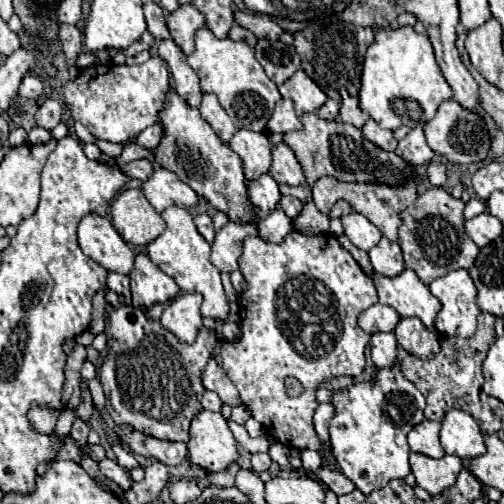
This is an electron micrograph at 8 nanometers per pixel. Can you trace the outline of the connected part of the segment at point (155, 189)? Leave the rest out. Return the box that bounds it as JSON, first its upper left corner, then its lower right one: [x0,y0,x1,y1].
[142,166,198,212]

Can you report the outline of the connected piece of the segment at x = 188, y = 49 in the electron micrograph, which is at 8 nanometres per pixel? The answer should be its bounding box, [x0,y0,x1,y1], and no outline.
[166,4,204,54]

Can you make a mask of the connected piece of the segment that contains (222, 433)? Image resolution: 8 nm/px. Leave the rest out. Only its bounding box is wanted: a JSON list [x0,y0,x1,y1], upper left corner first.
[188,410,238,472]

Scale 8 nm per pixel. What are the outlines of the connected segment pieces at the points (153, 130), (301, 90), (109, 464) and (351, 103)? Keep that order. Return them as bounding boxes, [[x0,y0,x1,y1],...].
[[136,124,162,150],[284,70,328,114],[99,458,133,492],[340,96,368,128]]

